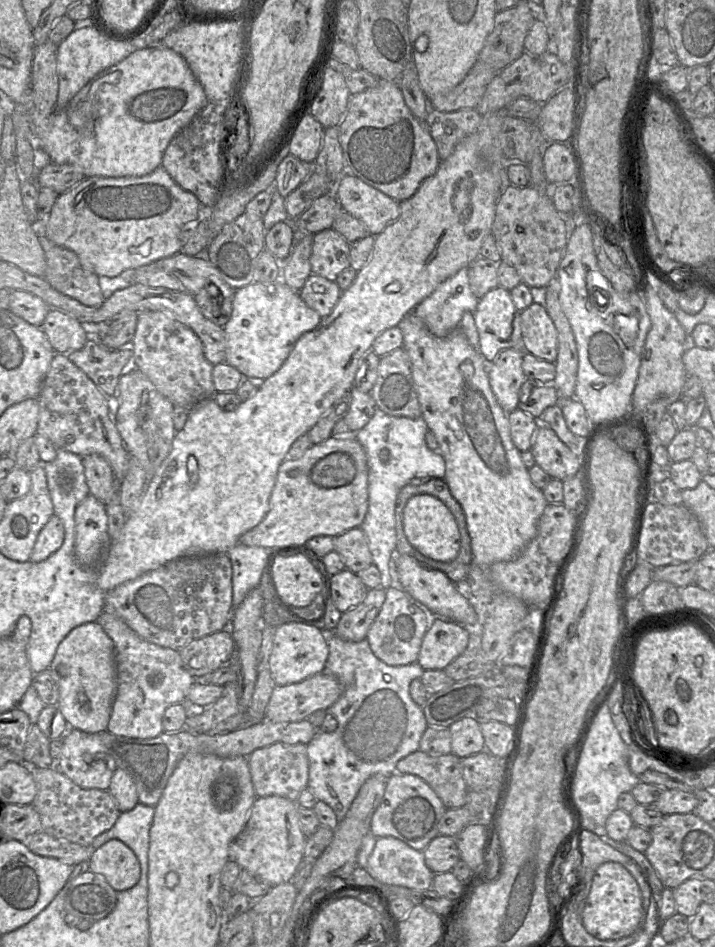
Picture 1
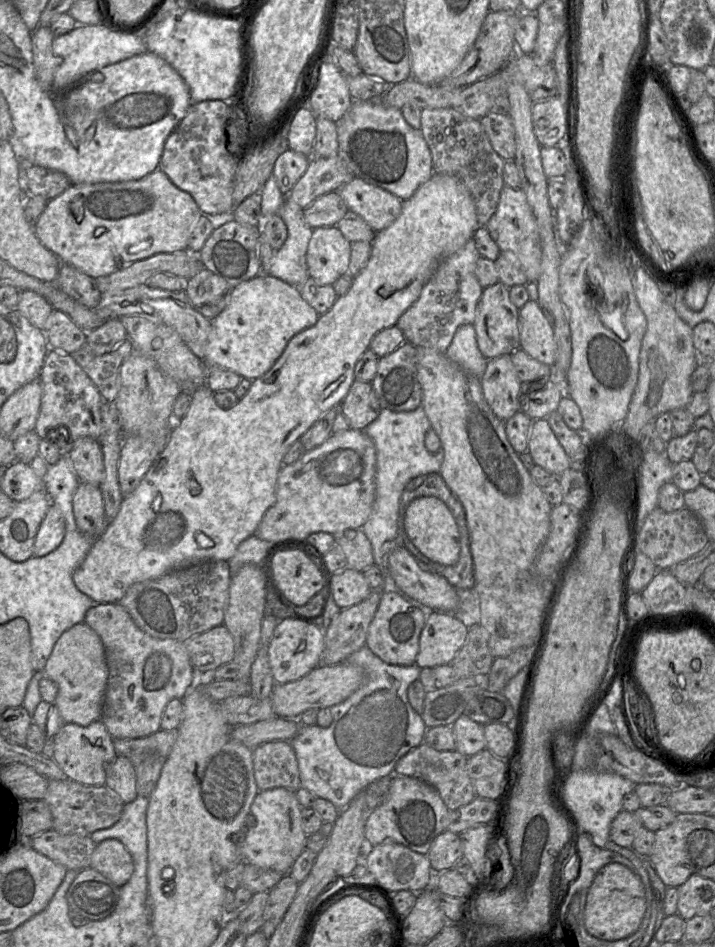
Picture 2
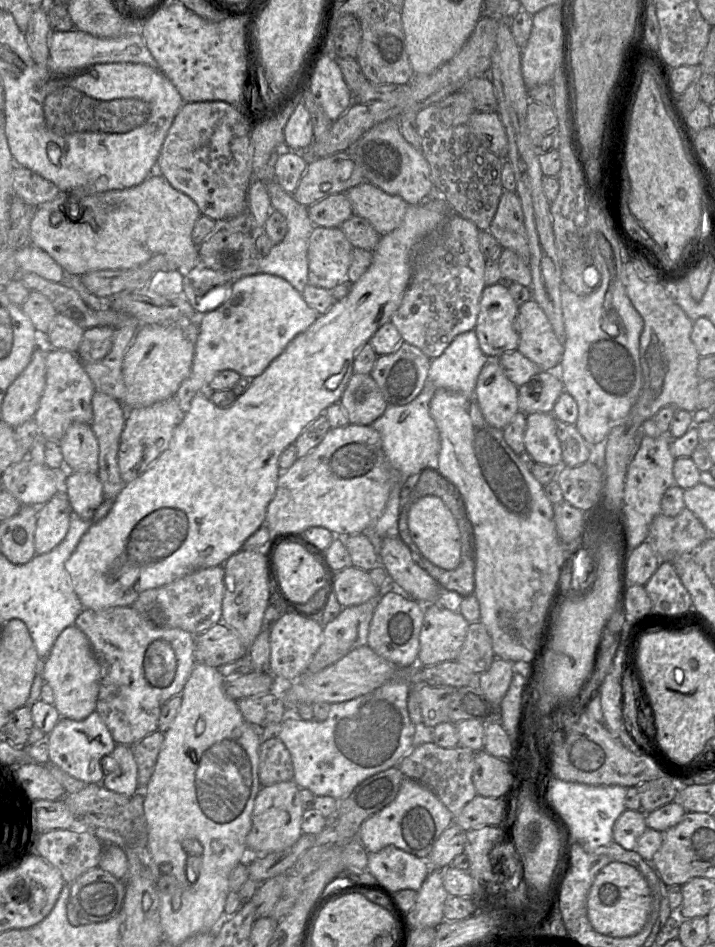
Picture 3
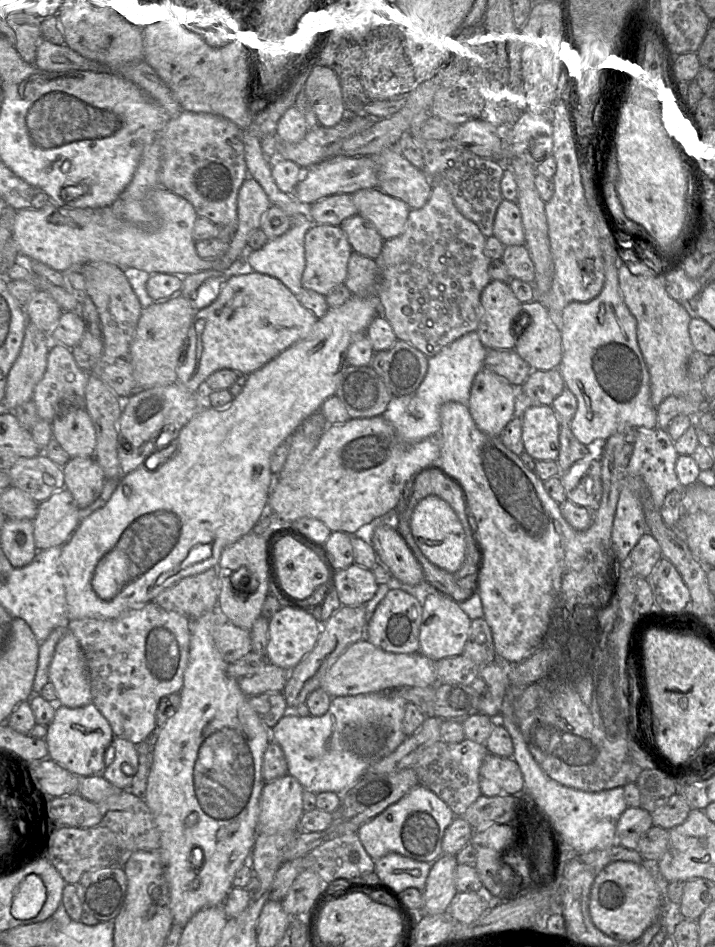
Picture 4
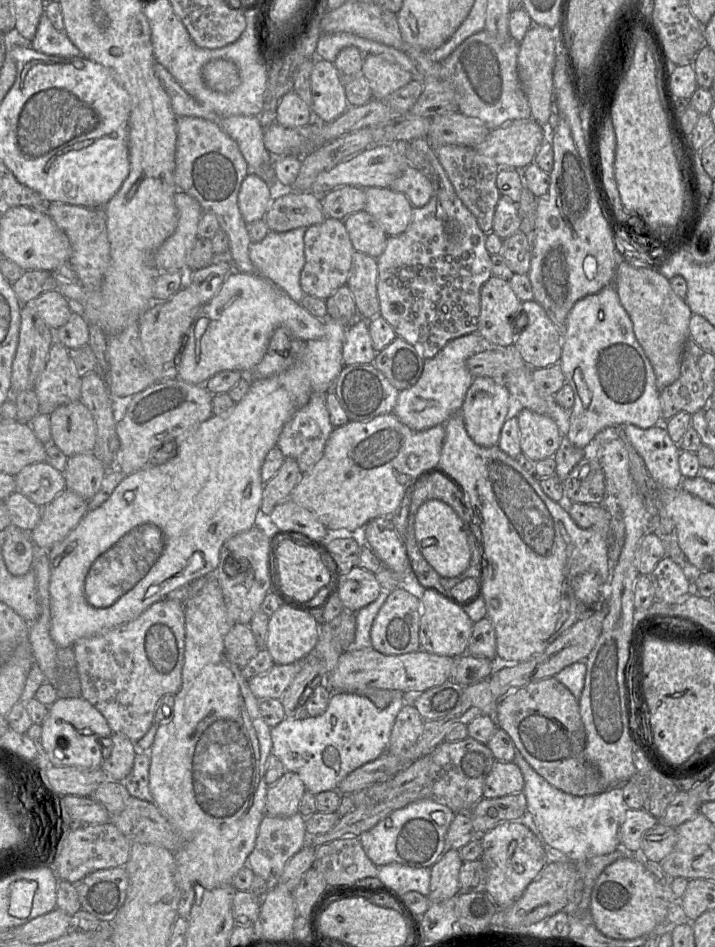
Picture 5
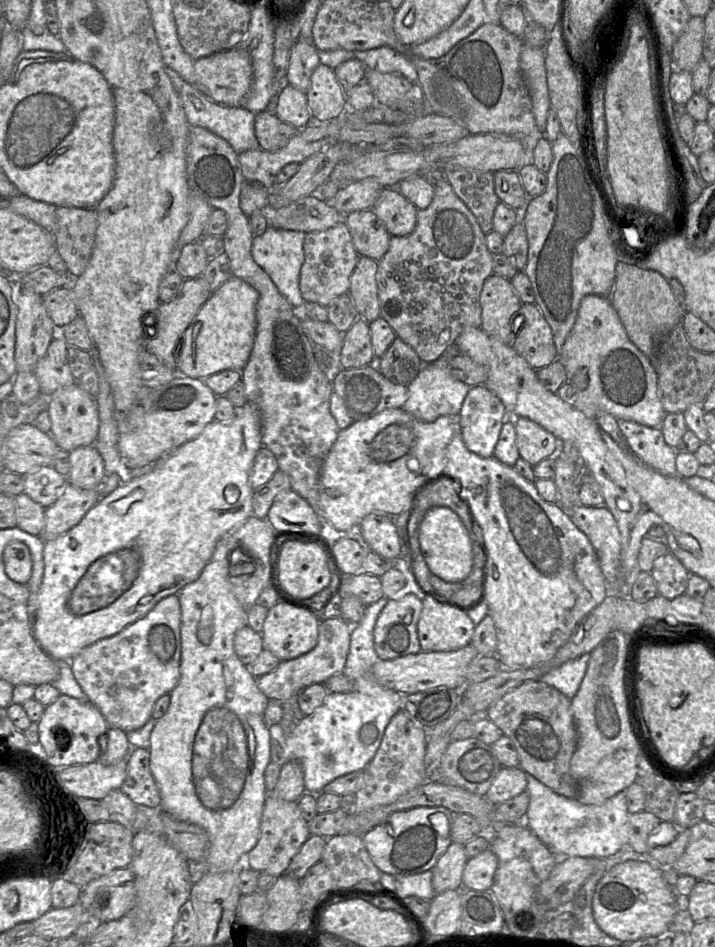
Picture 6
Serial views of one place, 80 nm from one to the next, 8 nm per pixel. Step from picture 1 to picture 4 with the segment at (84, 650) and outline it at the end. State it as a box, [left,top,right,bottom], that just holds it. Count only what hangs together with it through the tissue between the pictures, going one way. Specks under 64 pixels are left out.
[49,630,92,708]

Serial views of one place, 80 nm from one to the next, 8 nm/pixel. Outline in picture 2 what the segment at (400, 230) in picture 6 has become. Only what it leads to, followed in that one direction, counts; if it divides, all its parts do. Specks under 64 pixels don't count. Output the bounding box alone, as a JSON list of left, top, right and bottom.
[338,177,402,232]

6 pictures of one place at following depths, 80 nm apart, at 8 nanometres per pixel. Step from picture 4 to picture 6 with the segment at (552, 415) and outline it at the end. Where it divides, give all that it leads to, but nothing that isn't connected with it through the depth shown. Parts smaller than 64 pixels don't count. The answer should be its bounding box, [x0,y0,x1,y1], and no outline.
[514,417,559,466]

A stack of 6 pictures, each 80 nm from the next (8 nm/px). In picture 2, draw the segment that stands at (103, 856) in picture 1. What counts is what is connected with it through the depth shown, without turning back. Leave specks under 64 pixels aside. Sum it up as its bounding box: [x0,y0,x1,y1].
[90,839,134,888]

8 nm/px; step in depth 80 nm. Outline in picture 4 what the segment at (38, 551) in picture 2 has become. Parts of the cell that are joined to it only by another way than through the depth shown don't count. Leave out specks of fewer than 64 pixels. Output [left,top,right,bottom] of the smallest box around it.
[33,488,79,550]

